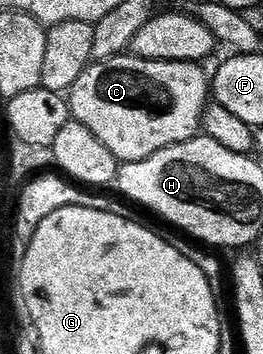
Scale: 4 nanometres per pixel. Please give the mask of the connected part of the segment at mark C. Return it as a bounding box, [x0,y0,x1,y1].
[68,54,212,164]

